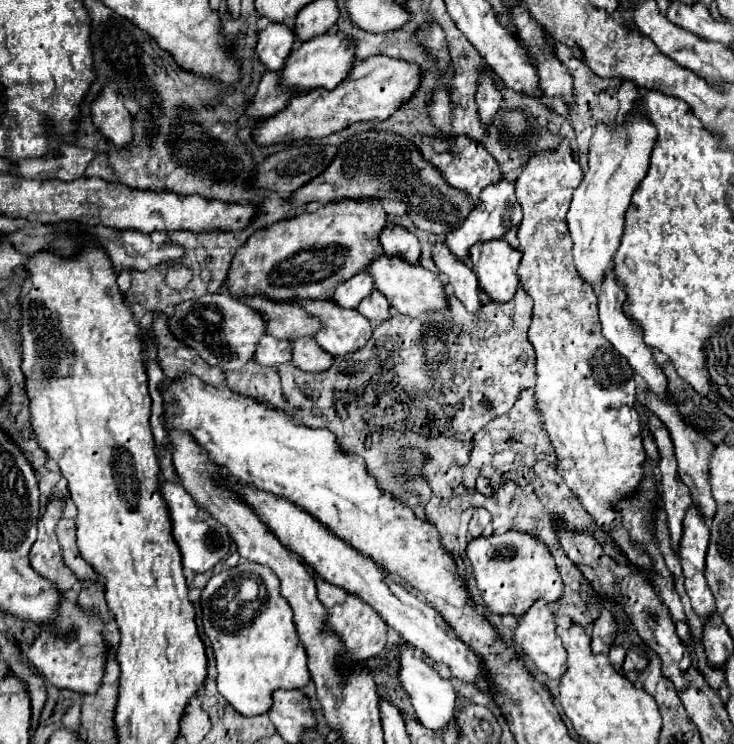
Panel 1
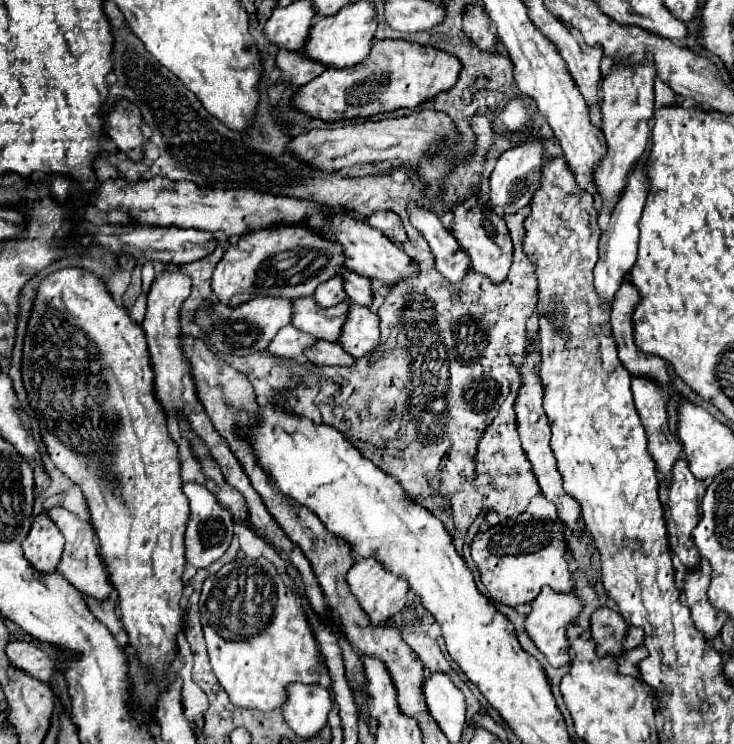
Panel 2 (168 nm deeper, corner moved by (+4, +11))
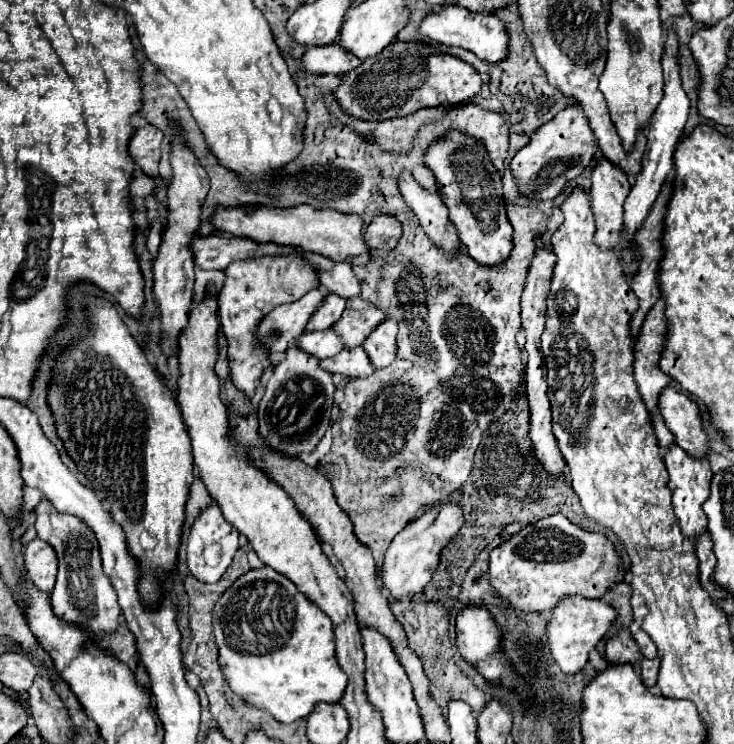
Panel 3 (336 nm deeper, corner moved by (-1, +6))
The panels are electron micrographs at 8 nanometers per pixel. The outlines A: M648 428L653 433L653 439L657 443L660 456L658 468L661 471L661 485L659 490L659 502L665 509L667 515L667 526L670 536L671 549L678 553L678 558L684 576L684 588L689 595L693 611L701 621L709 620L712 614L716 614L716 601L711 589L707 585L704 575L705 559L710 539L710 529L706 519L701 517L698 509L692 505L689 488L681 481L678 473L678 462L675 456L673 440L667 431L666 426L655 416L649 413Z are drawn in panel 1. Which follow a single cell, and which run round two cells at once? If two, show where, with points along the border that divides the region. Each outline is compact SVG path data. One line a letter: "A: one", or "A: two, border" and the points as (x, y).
A: two, border (692, 505), (685, 511), (682, 519), (682, 534), (679, 540), (678, 552)

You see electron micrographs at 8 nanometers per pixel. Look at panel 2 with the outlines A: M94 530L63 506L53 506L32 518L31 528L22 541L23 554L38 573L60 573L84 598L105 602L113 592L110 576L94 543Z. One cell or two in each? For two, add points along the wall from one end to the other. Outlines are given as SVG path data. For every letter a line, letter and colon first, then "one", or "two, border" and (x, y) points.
A: two, border (45, 511), (46, 516), (58, 528), (64, 540), (56, 571)

